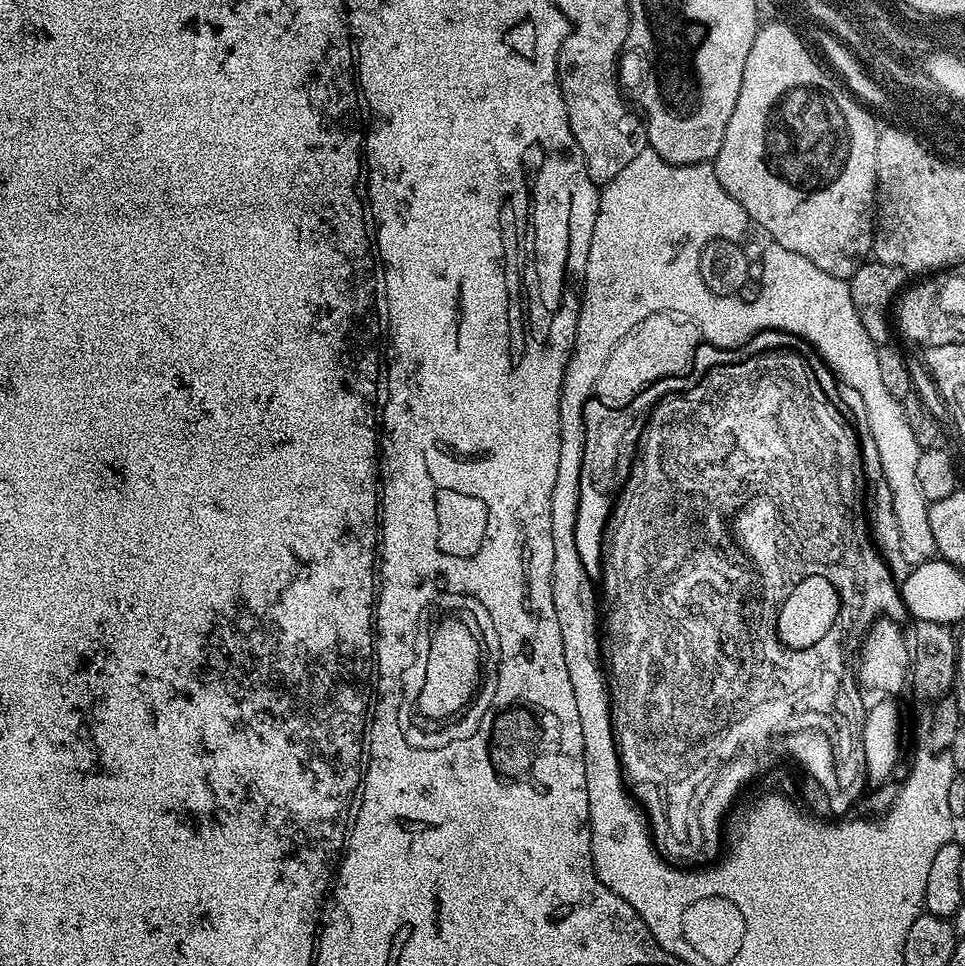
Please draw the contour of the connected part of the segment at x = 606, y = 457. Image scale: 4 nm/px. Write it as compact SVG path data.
M664 388L664 392L660 392L660 396L652 396L652 400L648 400L648 404L640 404L640 408L610 408L608 404L598 404L598 408L590 408L590 404L580 404L580 428L579 428L579 472L576 475L576 507L575 514L578 520L578 526L572 528L572 543L576 550L580 550L578 540L582 536L582 529L586 522L595 522L598 514L604 512L604 502L602 496L598 496L598 492L602 490L602 486L606 486L608 476L612 474L612 470L616 470L618 460L616 454L624 444L636 444L636 440L640 438L640 456L645 455L645 444L647 442L647 434L642 428L642 418L648 418L648 414L652 414L652 410L656 408L656 404L660 402L660 398L668 398L670 388Z

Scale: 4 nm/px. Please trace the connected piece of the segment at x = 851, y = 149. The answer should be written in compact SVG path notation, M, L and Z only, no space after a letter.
M765 23L754 38L754 46L750 46L750 58L746 58L746 70L742 74L742 90L738 94L738 106L734 106L734 114L730 114L730 122L726 122L726 134L722 138L722 146L714 161L714 171L722 190L742 206L753 225L756 224L768 235L767 239L778 246L786 246L786 250L794 250L794 254L802 254L802 258L810 258L818 270L830 274L839 280L855 277L864 259L869 259L872 251L874 235L874 205L878 195L876 187L876 155L878 154L878 138L881 129L876 128L873 113L845 87L835 75L824 73L825 65L815 60L808 53L809 45L802 39L801 33L787 23Z

